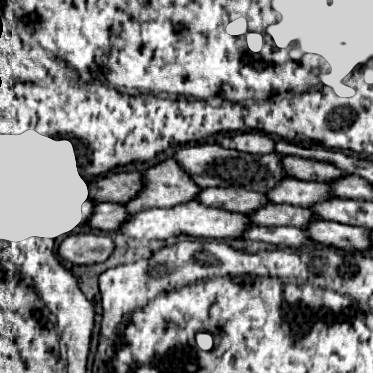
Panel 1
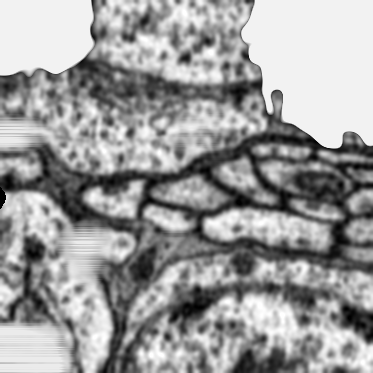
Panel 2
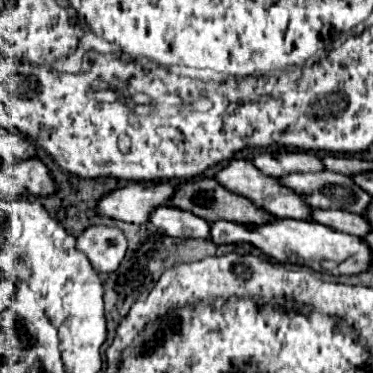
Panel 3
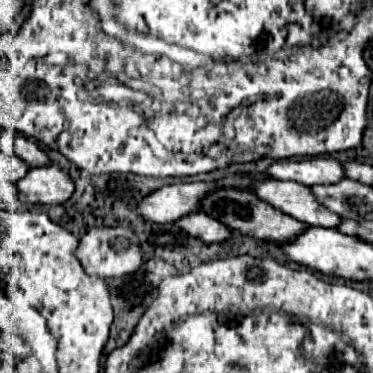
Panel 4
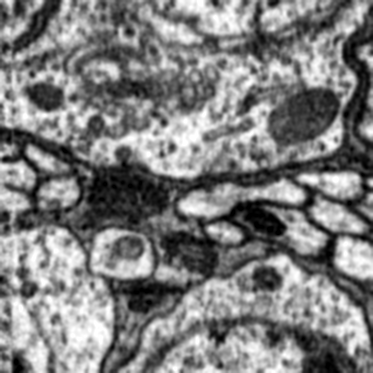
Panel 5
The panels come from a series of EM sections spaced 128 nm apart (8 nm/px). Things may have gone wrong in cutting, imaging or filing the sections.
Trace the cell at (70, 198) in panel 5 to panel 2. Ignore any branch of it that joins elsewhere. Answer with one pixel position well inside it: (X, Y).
(16, 169)

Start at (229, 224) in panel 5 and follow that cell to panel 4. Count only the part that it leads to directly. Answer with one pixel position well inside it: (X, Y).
(201, 226)

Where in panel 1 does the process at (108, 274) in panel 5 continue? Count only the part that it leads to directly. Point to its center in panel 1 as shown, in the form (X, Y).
(81, 250)

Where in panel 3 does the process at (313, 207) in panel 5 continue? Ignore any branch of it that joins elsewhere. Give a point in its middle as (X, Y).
(242, 177)

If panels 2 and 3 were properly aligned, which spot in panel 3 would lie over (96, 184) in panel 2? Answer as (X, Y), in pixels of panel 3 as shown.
(85, 186)

